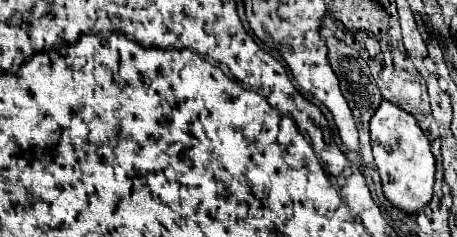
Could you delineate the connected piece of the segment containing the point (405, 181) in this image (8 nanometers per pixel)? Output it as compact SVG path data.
M384 100L370 120L370 136L384 198L404 214L418 214L432 200L434 186L434 154L426 134L412 114Z

